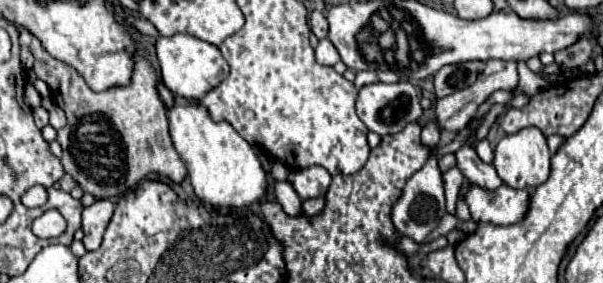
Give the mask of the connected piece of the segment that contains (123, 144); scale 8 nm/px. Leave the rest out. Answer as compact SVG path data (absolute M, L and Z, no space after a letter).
M32 38L30 48L34 54L32 70L50 86L56 104L68 118L66 128L58 130L58 142L64 150L62 166L84 192L90 192L96 200L118 200L150 172L168 176L172 182L184 180L186 164L172 146L166 106L156 88L158 74L144 48L134 50L134 72L130 84L112 86L104 92L94 92L76 68L54 60L54 56L42 48L38 38Z

